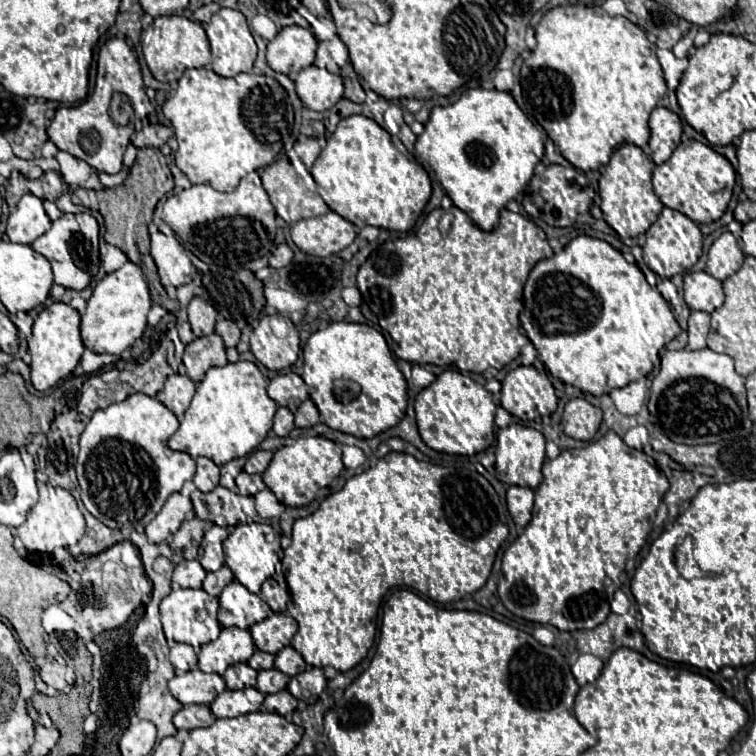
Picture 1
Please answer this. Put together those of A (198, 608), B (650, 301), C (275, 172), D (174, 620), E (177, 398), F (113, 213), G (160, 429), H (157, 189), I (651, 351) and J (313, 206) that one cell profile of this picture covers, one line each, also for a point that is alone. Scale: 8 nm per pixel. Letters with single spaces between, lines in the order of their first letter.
A D
B I
C J
E
F H
G

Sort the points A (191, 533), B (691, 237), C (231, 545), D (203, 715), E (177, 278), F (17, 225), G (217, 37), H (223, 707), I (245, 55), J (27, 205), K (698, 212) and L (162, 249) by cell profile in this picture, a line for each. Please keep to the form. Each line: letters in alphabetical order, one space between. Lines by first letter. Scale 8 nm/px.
A
B
C
D
E L
F J
G I
H
K

